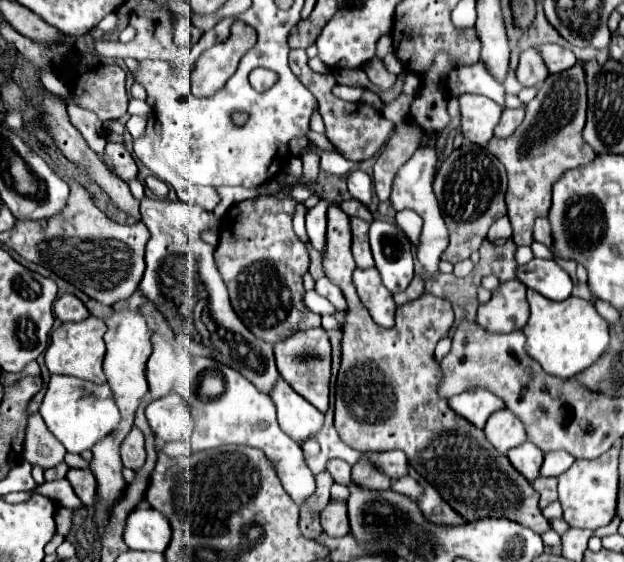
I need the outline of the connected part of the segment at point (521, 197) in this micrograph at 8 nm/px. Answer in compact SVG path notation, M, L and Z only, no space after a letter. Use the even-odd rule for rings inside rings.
M580 63L572 69L550 75L538 95L526 105L526 119L506 139L492 139L488 151L506 167L508 191L506 205L512 223L512 239L516 245L530 245L532 227L538 217L548 217L552 185L568 169L588 165L596 159L596 151L582 139L586 123L586 73Z

